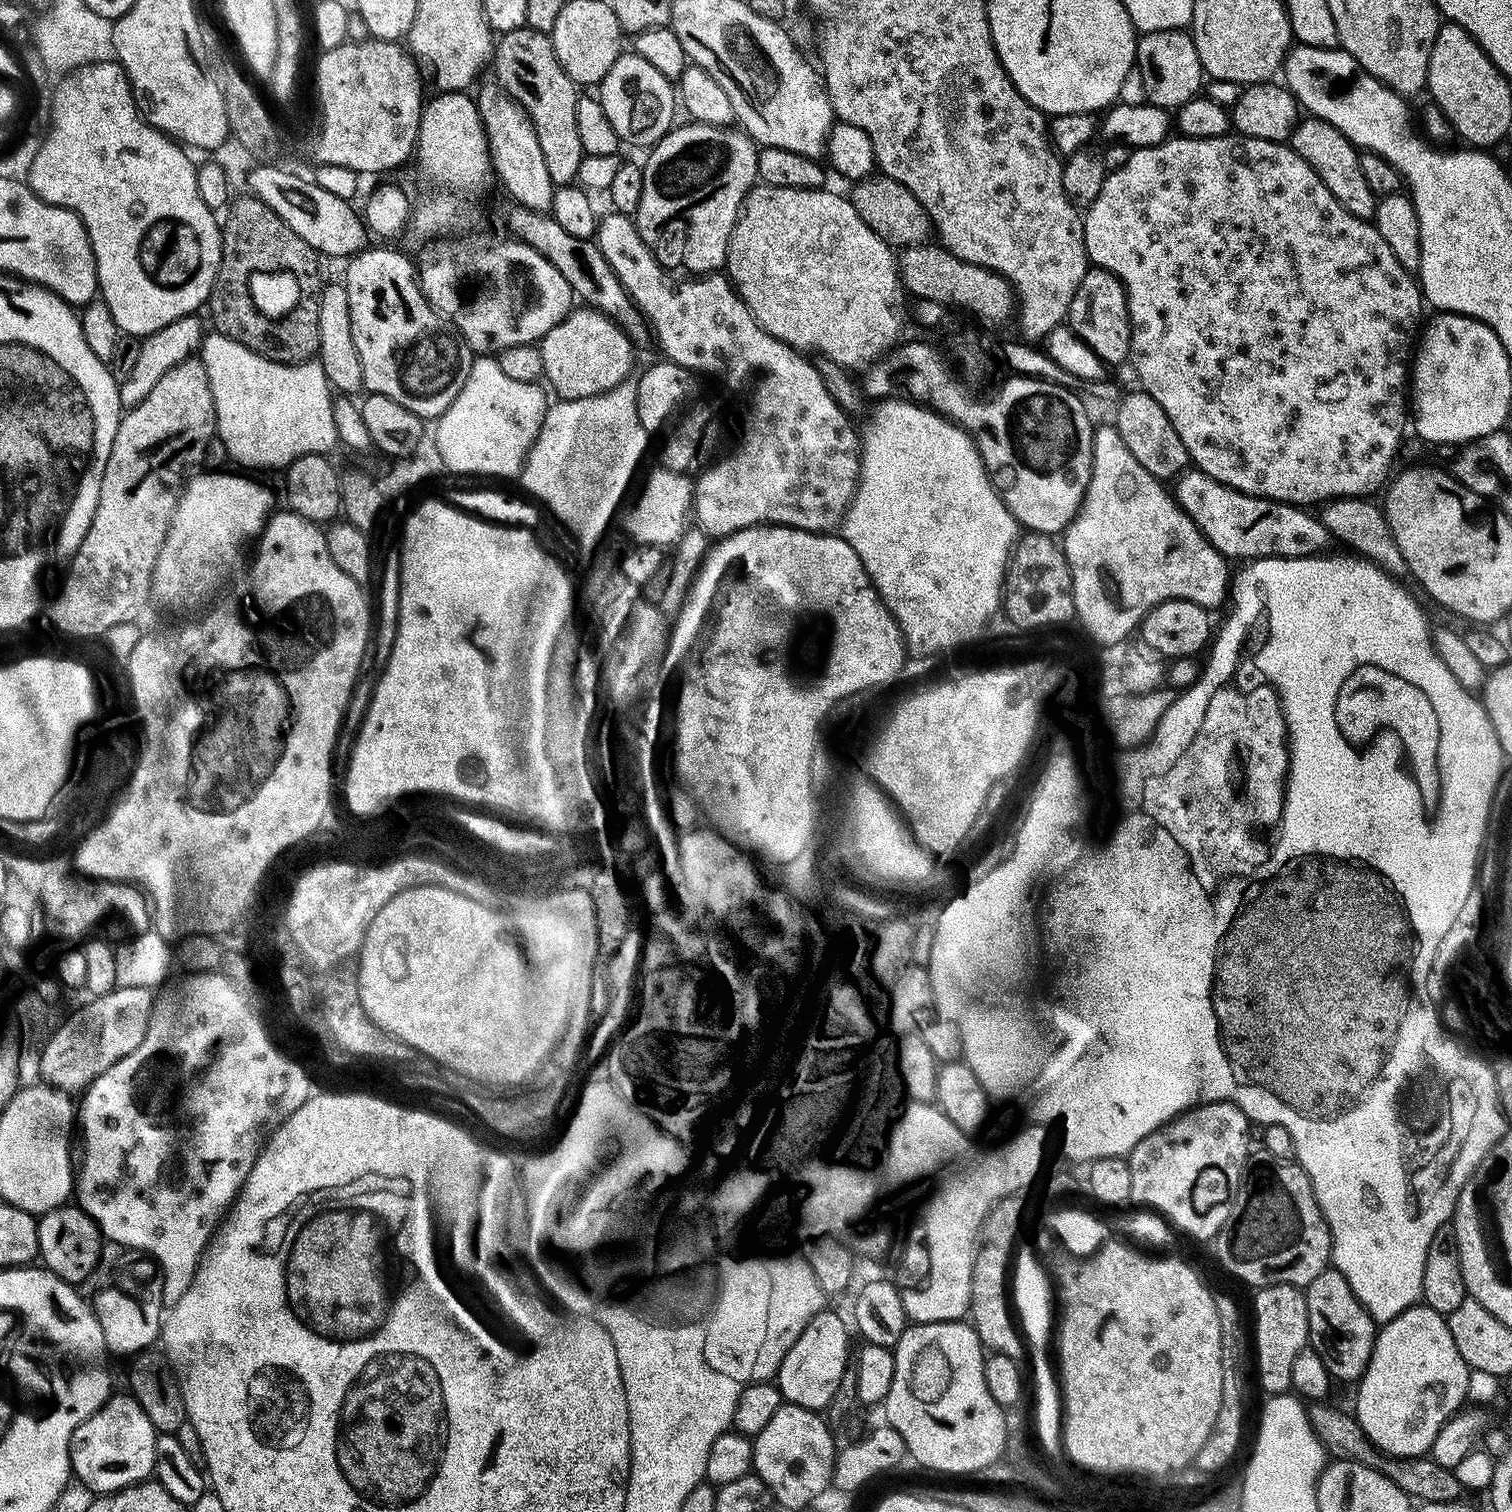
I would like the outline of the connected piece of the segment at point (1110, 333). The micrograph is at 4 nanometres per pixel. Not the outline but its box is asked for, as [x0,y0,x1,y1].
[1070,267,1132,366]

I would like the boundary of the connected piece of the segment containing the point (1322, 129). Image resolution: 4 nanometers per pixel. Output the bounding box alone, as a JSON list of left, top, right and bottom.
[1290,118,1378,221]

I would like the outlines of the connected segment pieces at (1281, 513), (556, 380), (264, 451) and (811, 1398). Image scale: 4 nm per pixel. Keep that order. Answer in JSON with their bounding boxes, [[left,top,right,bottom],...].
[[1174,470,1333,562],[538,306,634,400],[198,330,337,470],[774,1310,849,1410]]

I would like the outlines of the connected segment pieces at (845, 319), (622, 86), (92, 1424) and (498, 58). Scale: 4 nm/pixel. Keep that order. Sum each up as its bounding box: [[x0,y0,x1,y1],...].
[[726,182,904,370],[598,50,678,145],[68,1394,158,1494],[494,26,586,185]]

